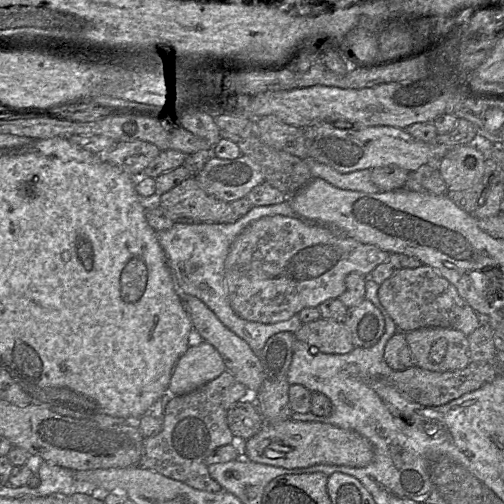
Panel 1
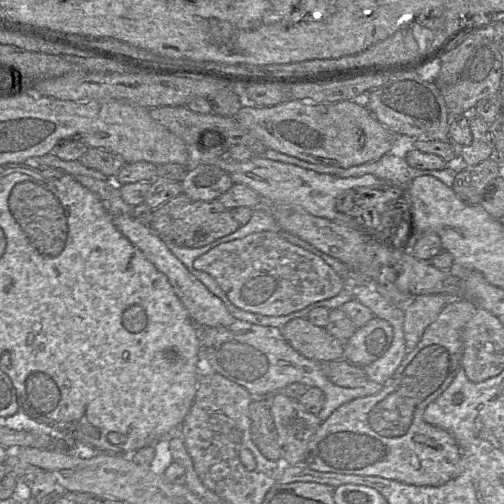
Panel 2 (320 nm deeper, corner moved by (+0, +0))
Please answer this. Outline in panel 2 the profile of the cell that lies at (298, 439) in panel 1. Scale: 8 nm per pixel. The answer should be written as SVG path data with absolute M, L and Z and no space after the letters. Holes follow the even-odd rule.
M452 300L447 304L378 393L341 405L321 423L308 444L303 464L299 466L342 475L379 476L415 486L441 486L452 479L460 459L458 444L449 432L426 423L423 414L426 407L448 388L462 367L462 330L477 310L478 307L468 300Z

